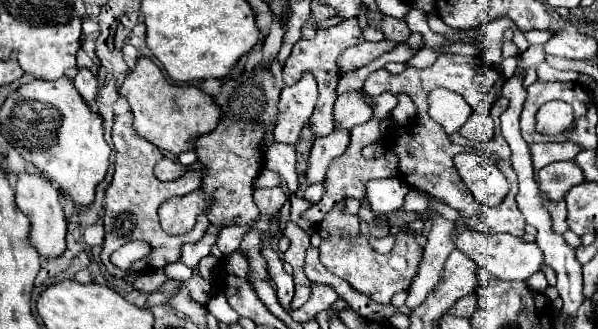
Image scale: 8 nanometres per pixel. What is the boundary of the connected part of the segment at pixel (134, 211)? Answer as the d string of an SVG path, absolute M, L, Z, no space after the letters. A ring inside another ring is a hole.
M124 114L124 116L116 116L114 120L114 130L112 130L112 142L116 148L116 172L112 176L112 184L106 188L106 202L104 202L104 246L102 246L102 264L106 266L106 270L114 276L114 278L124 278L124 272L120 268L116 268L110 262L110 254L116 252L120 246L124 246L126 242L134 242L134 240L142 240L146 244L150 244L150 252L136 260L132 264L132 270L136 272L144 272L148 268L162 268L170 262L176 262L180 258L180 250L184 244L196 244L208 230L210 222L208 218L202 214L194 226L192 232L184 234L184 236L170 236L160 228L158 222L158 208L164 200L174 198L174 196L184 196L192 190L196 190L200 184L200 172L198 170L188 170L186 176L174 180L174 182L160 182L154 178L152 168L154 164L162 158L162 152L150 144L146 138L138 136L138 132L134 132L134 122L132 122L132 114Z

